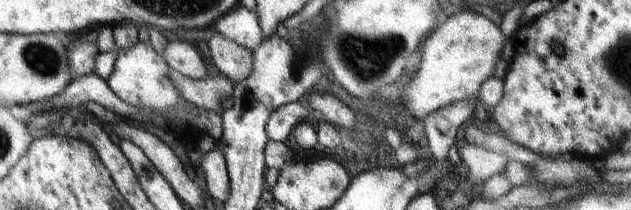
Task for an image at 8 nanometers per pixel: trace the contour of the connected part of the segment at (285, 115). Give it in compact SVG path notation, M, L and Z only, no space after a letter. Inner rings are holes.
M301 101L273 109L273 114L266 122L267 138L274 141L286 141L298 123L309 121L308 117L313 116L312 112L312 109L303 105Z

